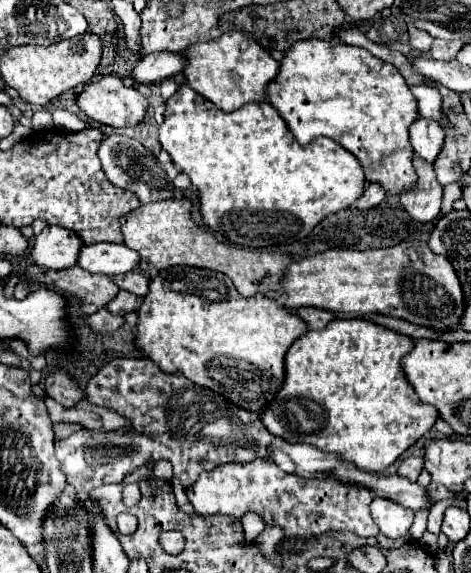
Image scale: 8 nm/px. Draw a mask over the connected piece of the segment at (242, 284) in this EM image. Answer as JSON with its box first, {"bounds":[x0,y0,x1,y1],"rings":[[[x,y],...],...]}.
{"bounds":[121,198,291,298],"rings":[[[173,198],[169,202],[155,202],[149,206],[143,204],[141,210],[135,210],[133,214],[121,218],[125,246],[141,254],[139,268],[145,274],[157,274],[159,270],[169,266],[207,268],[229,276],[237,290],[247,298],[255,294],[269,294],[271,298],[277,298],[281,278],[285,278],[285,270],[291,264],[291,256],[279,252],[257,252],[231,242],[219,242],[211,230],[201,230],[201,226],[191,218],[191,208],[191,200]]]}

